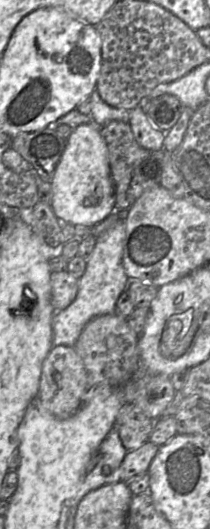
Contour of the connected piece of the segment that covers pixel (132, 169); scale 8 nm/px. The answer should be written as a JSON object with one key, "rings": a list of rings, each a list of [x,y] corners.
{"rings":[[[113,120],[101,128],[101,136],[108,151],[111,176],[115,189],[116,211],[127,211],[147,189],[160,185],[165,149],[152,151],[141,147],[134,138],[129,123]]]}

